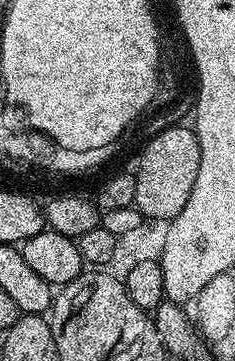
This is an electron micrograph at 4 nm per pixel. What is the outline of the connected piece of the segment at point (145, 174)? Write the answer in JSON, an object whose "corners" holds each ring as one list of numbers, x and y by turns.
{"corners":[[192,127,165,128,146,142,145,149,137,160,137,168,135,167,135,206,146,221,168,222,181,213,183,206,187,206,187,198,191,198,191,190,195,190,195,178,199,178,200,157,199,138]]}

